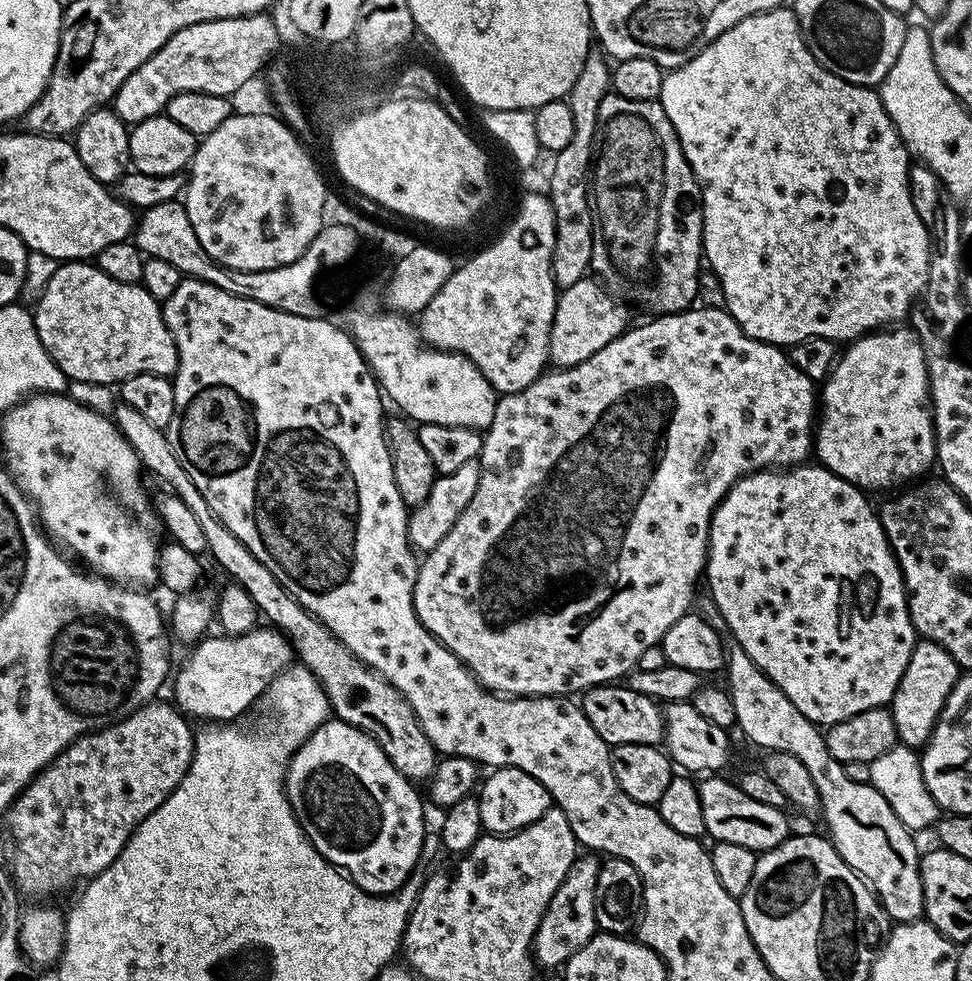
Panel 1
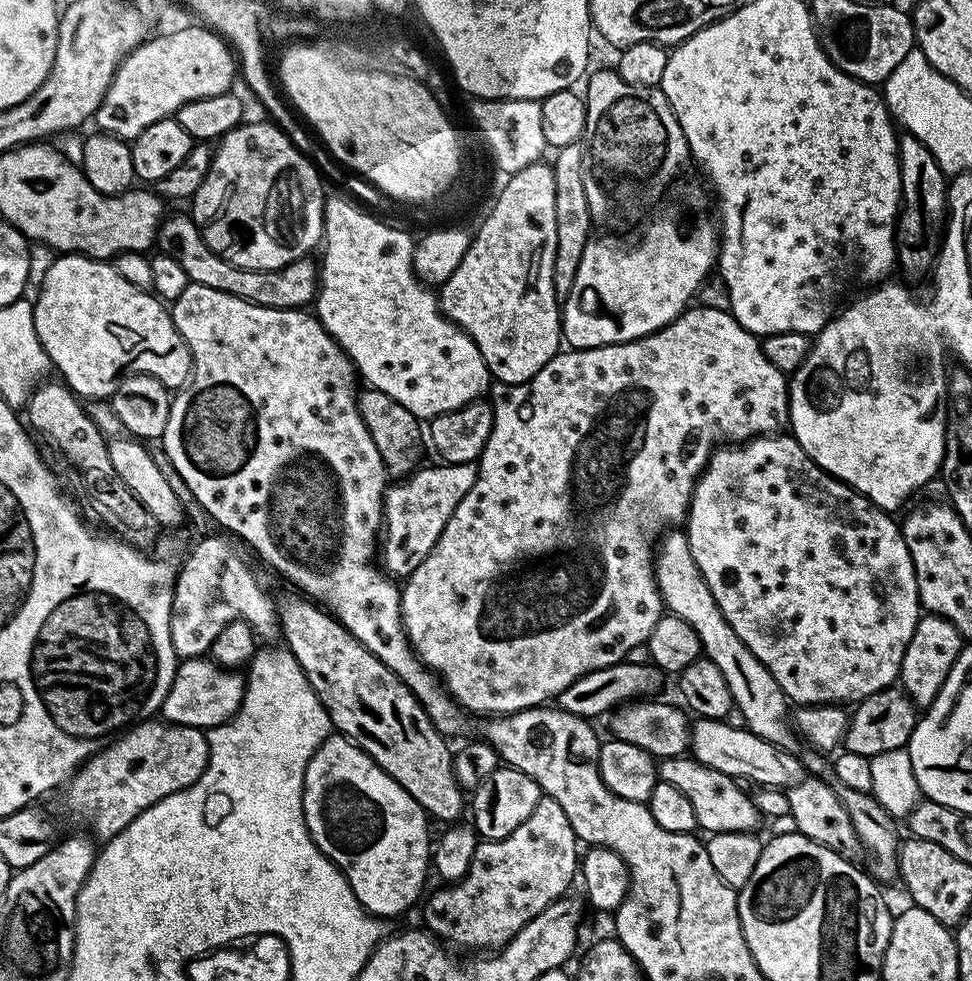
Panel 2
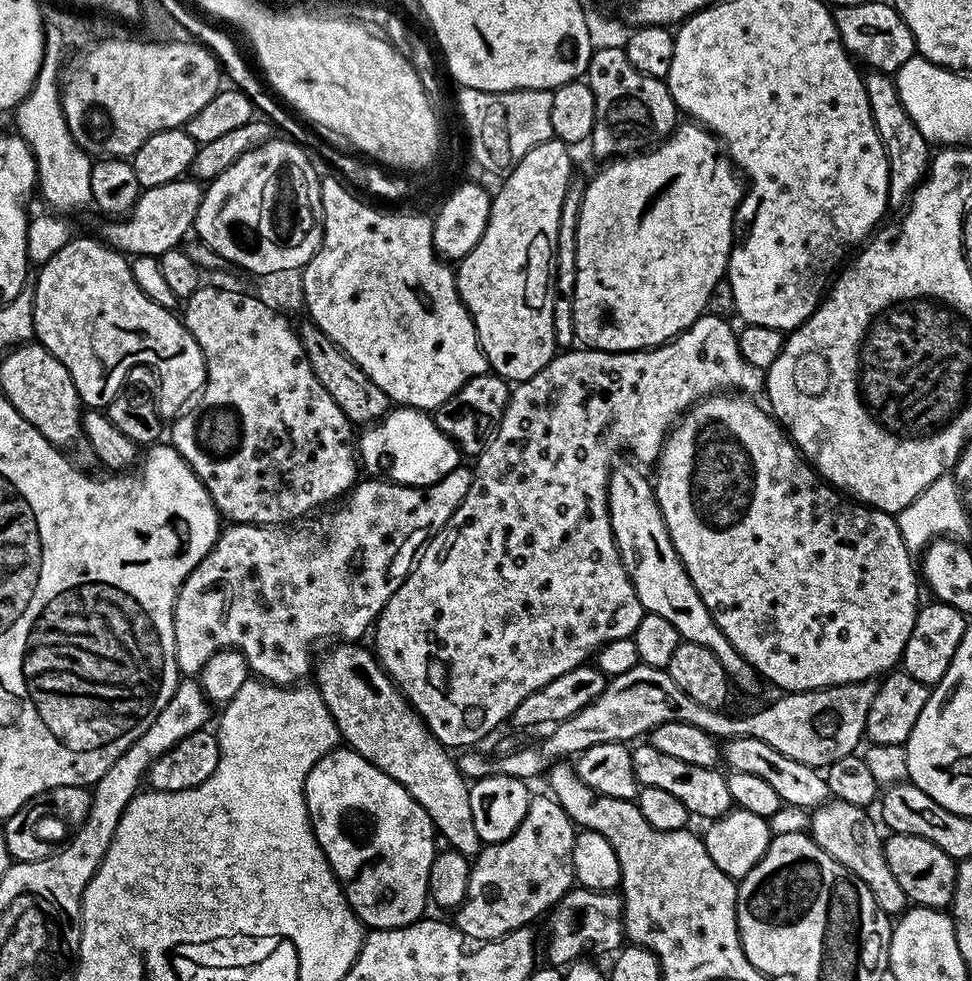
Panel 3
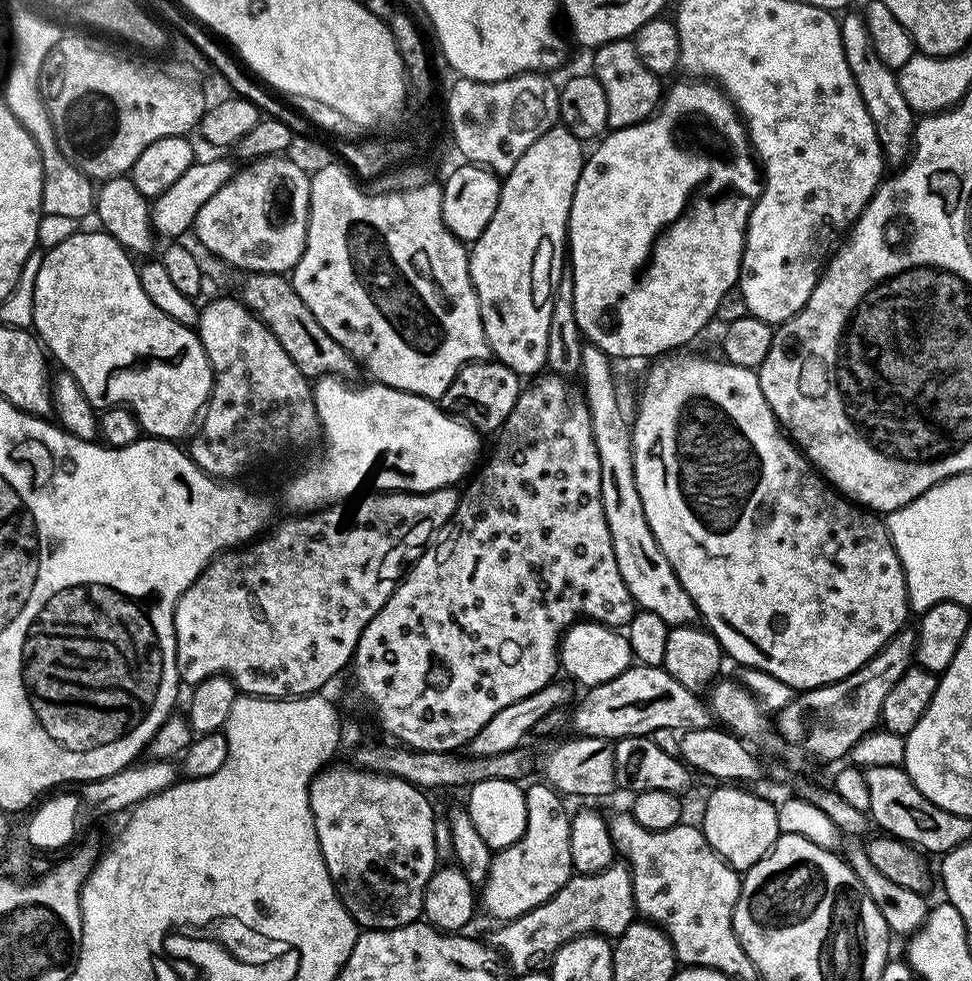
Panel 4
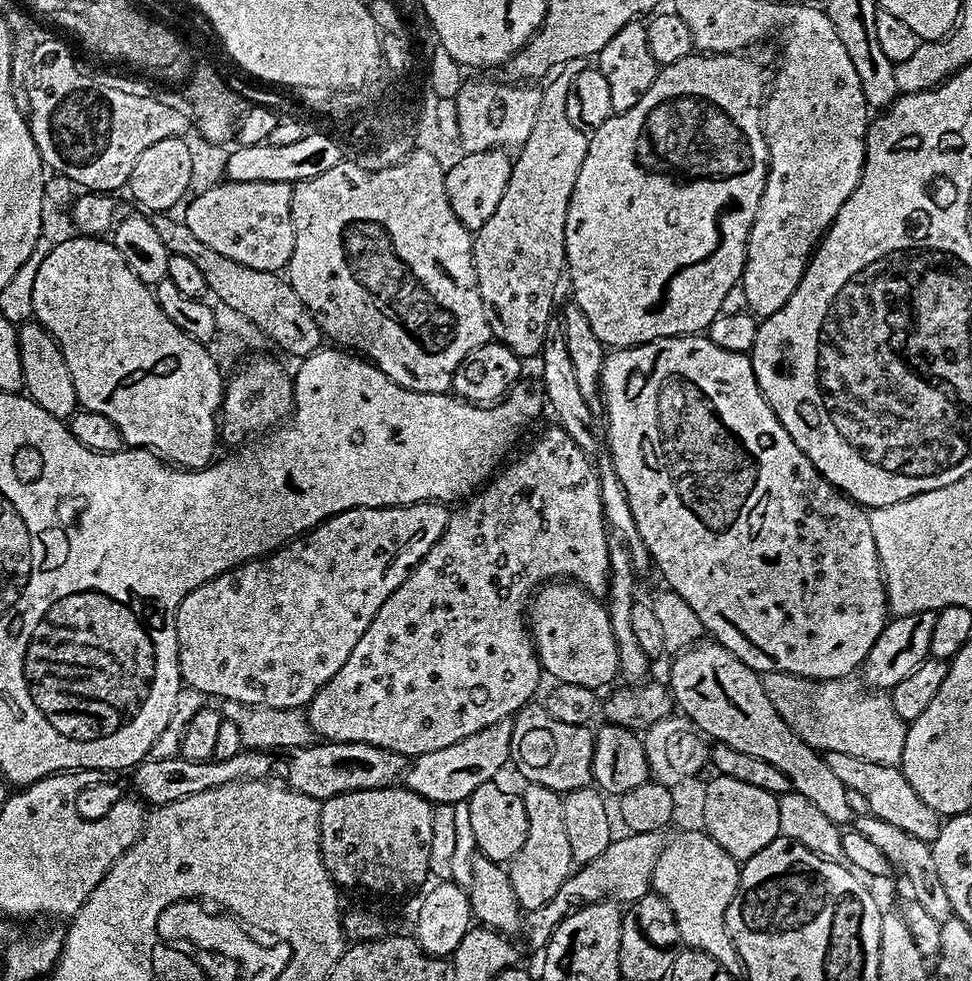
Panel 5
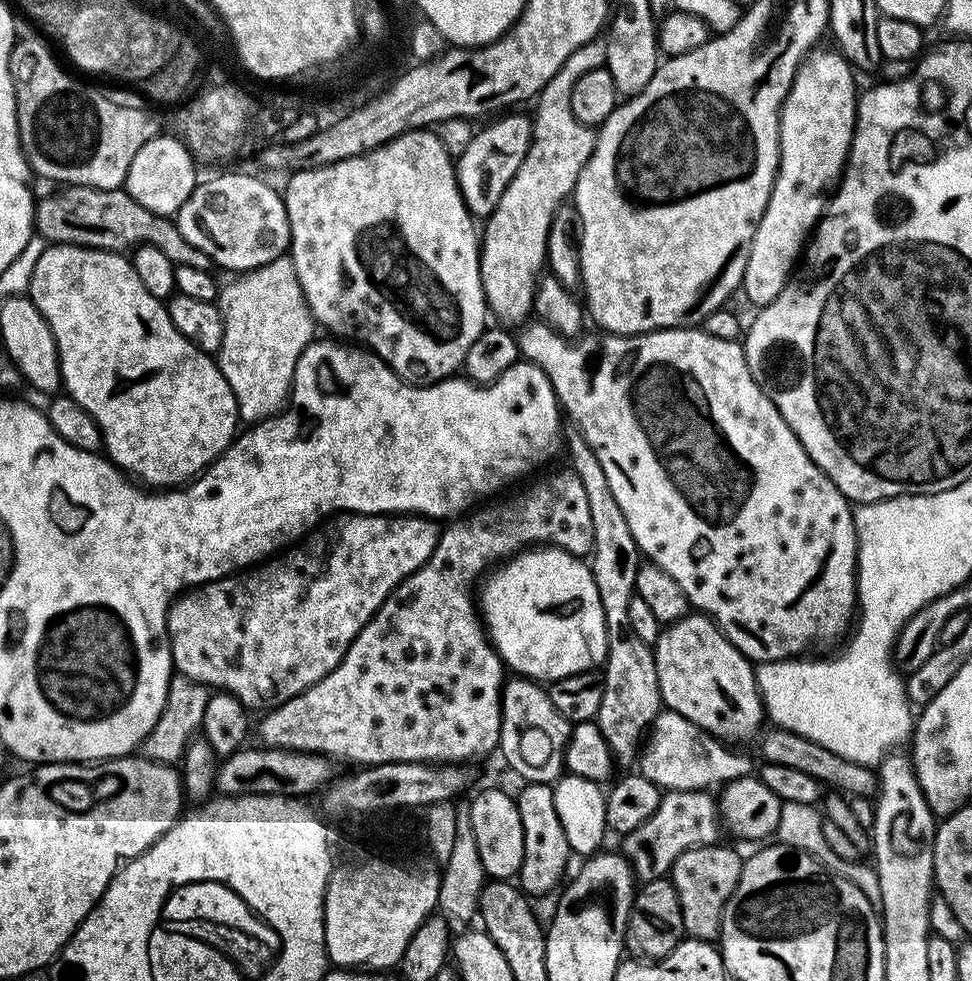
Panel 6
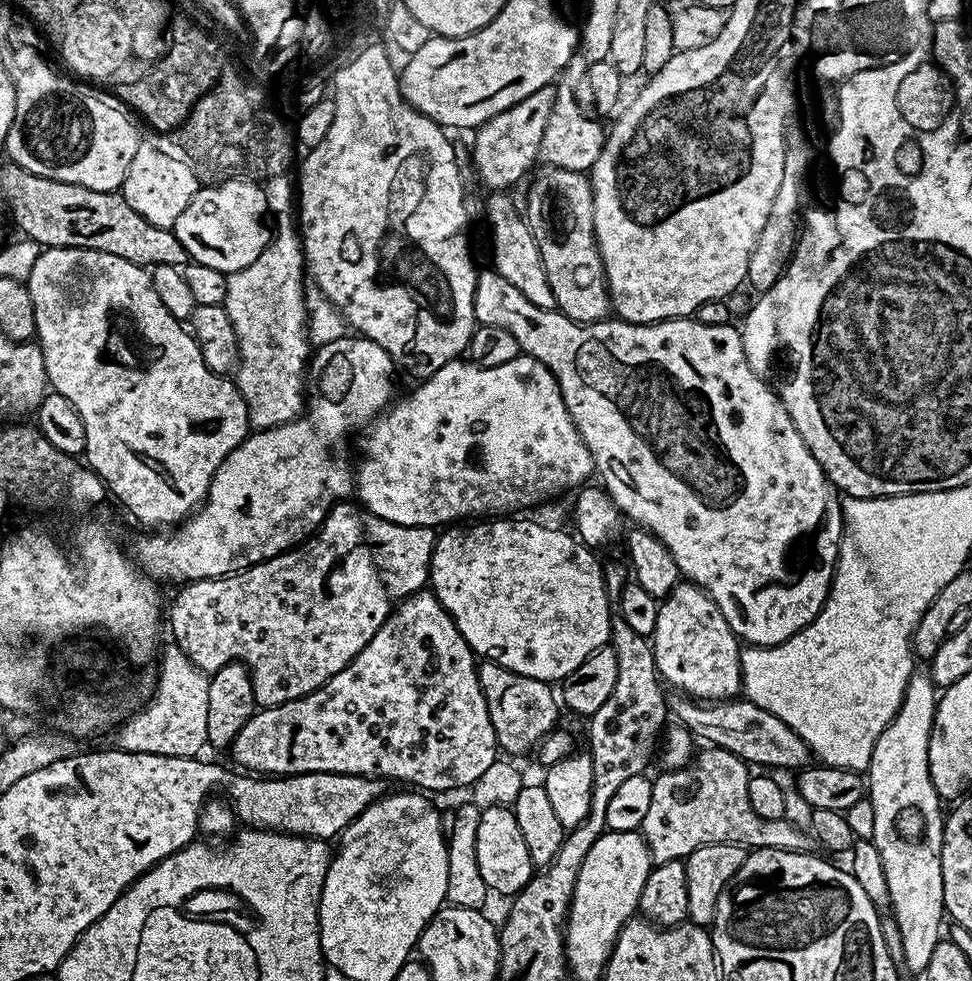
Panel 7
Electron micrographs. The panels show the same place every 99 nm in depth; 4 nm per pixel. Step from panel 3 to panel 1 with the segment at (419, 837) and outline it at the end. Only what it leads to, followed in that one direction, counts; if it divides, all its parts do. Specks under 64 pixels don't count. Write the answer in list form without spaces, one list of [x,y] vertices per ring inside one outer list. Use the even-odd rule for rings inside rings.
[[[329,718],[325,724],[318,726],[318,730],[314,730],[314,734],[308,736],[306,743],[288,761],[284,773],[284,792],[288,796],[290,806],[298,818],[302,830],[308,835],[310,843],[327,860],[343,870],[348,879],[356,883],[363,892],[367,892],[370,896],[390,896],[393,892],[399,892],[402,885],[408,881],[408,875],[421,863],[420,851],[424,848],[424,804],[420,801],[416,788],[417,785],[413,781],[407,780],[396,769],[394,762],[390,762],[390,758],[386,758],[382,746],[378,746],[378,742],[374,742],[374,738],[370,738],[362,730],[350,726],[345,720],[335,718]]]

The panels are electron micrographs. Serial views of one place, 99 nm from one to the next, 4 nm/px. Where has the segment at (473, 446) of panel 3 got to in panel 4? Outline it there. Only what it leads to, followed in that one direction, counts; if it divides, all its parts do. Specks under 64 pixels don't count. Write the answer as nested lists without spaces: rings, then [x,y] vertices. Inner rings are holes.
[[[495,358],[475,360],[458,374],[454,374],[454,382],[446,386],[446,394],[442,394],[438,401],[441,408],[450,416],[471,424],[481,434],[499,433],[506,418],[510,418],[510,410],[514,410],[514,402],[518,402],[522,391],[522,378],[510,366],[506,366]]]

